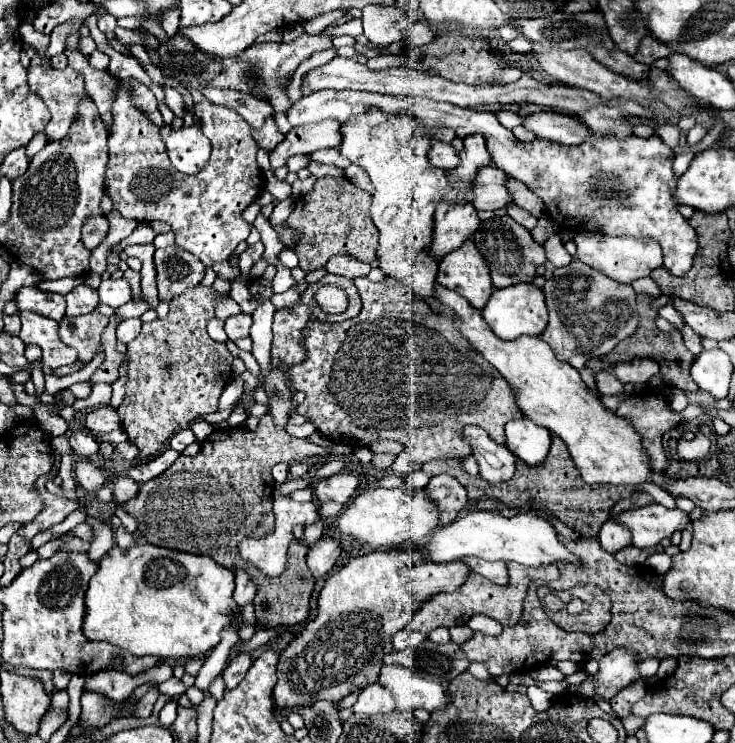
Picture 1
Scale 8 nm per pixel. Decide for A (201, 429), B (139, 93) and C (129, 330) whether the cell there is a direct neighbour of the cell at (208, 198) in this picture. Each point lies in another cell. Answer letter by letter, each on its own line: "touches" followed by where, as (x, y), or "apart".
A: apart
B: touches (141, 106)
C: apart

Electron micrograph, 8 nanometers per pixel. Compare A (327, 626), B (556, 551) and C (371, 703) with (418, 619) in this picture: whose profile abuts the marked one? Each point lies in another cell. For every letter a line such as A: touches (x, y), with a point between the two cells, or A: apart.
A: touches (434, 594)
B: touches (530, 566)
C: apart

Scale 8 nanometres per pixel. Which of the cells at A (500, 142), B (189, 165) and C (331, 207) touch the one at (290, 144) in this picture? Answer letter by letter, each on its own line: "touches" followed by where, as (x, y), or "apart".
A: touches (319, 121)
B: apart
C: apart

